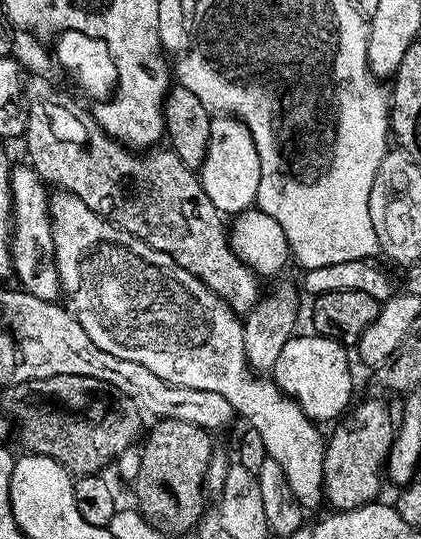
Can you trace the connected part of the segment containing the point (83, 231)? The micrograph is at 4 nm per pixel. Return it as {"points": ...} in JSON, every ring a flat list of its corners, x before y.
{"points":[[58,189,50,195,50,224,52,225,52,241,54,242,54,264,60,277,65,306,74,314,76,321,80,321,84,333,88,333,88,337,92,337,92,345,104,349,104,353,112,353,112,357,124,357,124,361,136,361,136,365,144,365,144,369,152,369,152,373,156,373,156,377,160,377,172,385,184,385,184,389,208,389,208,393,220,393,220,397,227,399,241,418,243,415,247,419,245,422,248,426,256,429,256,433,260,433,267,456,272,461,276,461,276,465,280,465,280,469,284,469,284,477,291,485,292,493,295,494,299,505,303,509,323,506,322,478,324,477,324,457,326,456,324,431,322,435,321,429,318,428,321,426,311,419,302,410,302,406,295,399,291,399,278,386,277,382,266,377,259,377,252,370,246,361,242,319,235,311,212,289,208,289,208,285,204,285,204,281,200,281,200,277,188,273,188,269,184,269,184,265,176,265,176,261,172,261,172,257,168,257,168,253,160,253,160,249,152,249,152,245,148,245,140,237,120,229,115,223,109,223,104,217,100,217,92,209,88,209,88,205,84,205,84,201,80,201,80,197,76,197,72,193]]}

